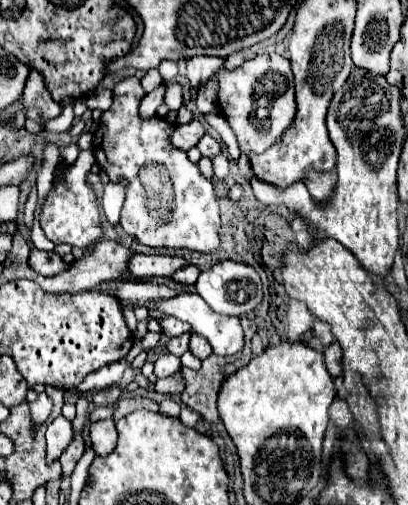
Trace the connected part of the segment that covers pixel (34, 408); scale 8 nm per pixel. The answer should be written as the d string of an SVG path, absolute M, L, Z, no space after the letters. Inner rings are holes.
M41 393L35 403L29 403L29 407L31 407L31 417L33 417L33 421L35 421L35 423L45 423L47 417L51 415L53 403L51 403L51 399L47 397L47 393Z

